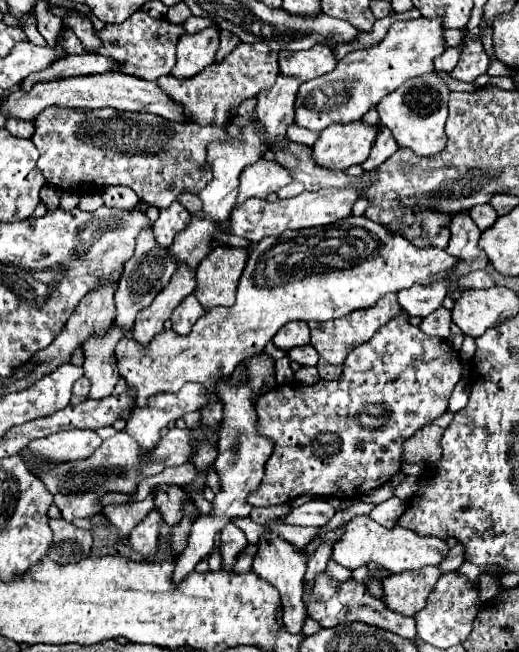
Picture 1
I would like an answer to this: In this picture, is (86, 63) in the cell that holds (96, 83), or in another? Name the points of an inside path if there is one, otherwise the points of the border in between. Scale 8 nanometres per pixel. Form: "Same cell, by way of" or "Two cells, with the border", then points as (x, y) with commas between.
Two cells, with the border (22, 89), (30, 91), (37, 83), (63, 80), (70, 76), (87, 76), (88, 74), (115, 72), (117, 69)

